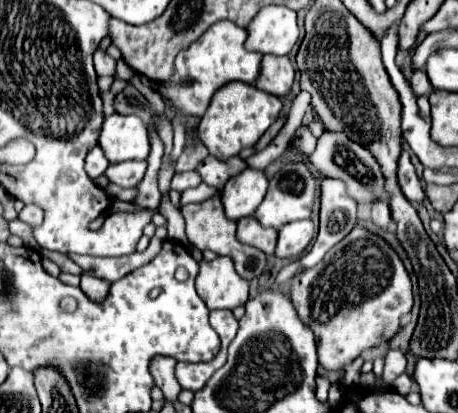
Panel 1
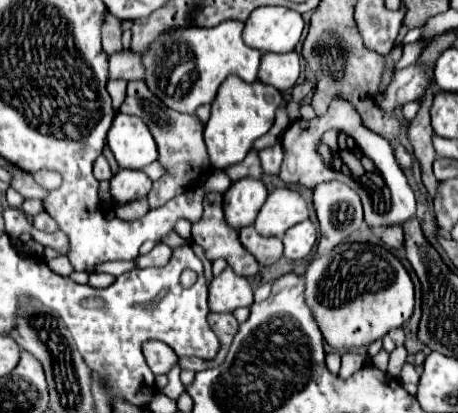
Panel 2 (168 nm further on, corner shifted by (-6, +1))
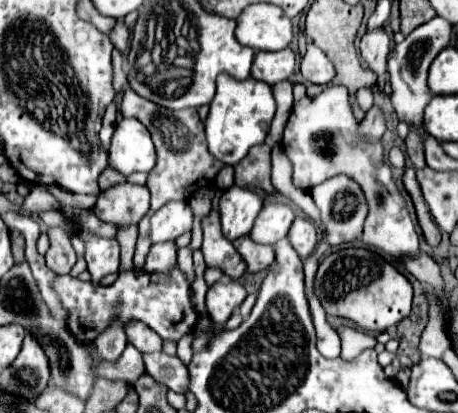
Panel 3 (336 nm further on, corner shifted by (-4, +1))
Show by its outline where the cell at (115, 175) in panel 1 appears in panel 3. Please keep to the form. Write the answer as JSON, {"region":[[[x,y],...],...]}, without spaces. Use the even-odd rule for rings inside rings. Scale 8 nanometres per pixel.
{"region":[[[129,181],[113,185],[99,193],[93,207],[101,221],[113,225],[139,223],[149,209],[149,189],[145,185],[133,185]]]}

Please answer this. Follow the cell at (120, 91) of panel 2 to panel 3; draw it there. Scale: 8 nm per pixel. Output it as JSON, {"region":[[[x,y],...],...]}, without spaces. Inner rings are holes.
{"region":[[[115,49],[113,51],[113,87],[115,87],[117,93],[121,93],[125,85],[127,85],[127,75],[125,75],[125,71],[121,67],[121,55]]]}

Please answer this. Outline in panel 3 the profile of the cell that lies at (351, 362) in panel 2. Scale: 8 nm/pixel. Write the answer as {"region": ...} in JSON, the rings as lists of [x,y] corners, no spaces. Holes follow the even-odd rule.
{"region":[[[341,327],[339,337],[341,337],[341,359],[343,361],[353,361],[361,351],[373,349],[377,343],[373,335],[365,335],[349,327]]]}

